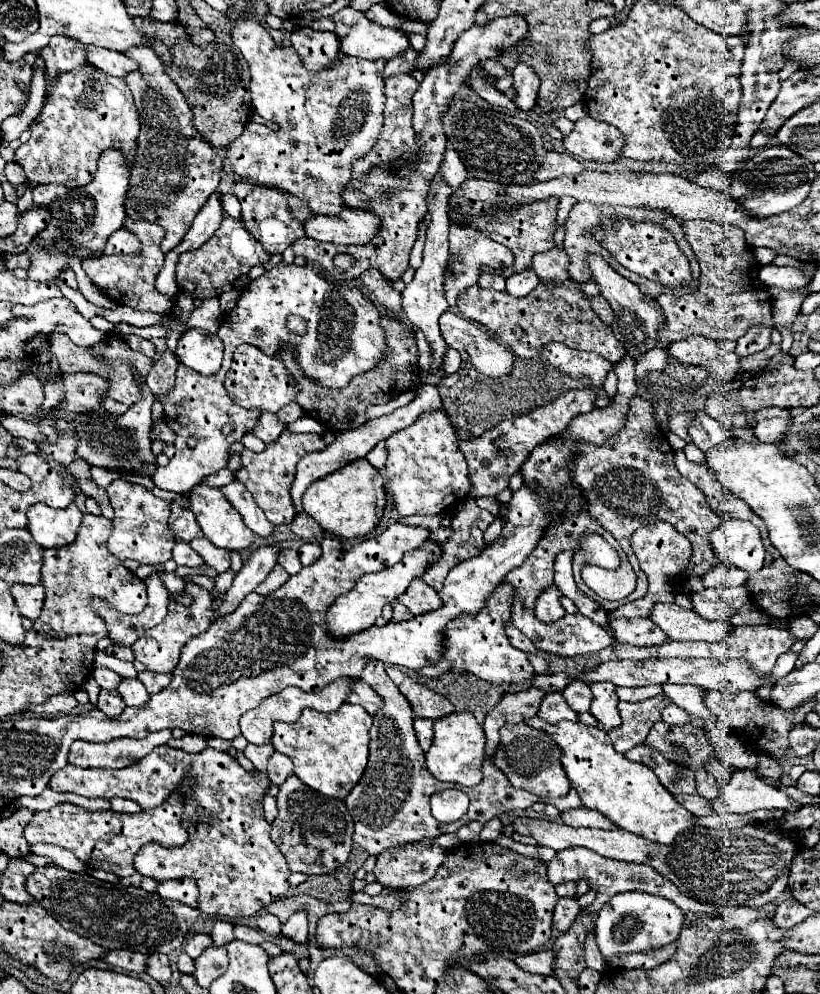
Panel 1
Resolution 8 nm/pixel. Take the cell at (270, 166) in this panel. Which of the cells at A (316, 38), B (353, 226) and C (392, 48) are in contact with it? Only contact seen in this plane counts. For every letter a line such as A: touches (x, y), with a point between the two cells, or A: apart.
A: touches (303, 63)
B: touches (329, 215)
C: touches (366, 58)

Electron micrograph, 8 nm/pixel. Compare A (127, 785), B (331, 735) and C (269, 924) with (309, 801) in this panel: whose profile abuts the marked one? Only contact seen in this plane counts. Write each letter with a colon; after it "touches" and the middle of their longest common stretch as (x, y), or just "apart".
A: touches (278, 848)
B: touches (315, 790)
C: apart

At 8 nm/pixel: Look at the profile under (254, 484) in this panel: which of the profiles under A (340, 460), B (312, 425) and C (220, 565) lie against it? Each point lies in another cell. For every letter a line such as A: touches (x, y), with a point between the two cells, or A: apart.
A: touches (295, 475)
B: touches (303, 432)
C: apart

